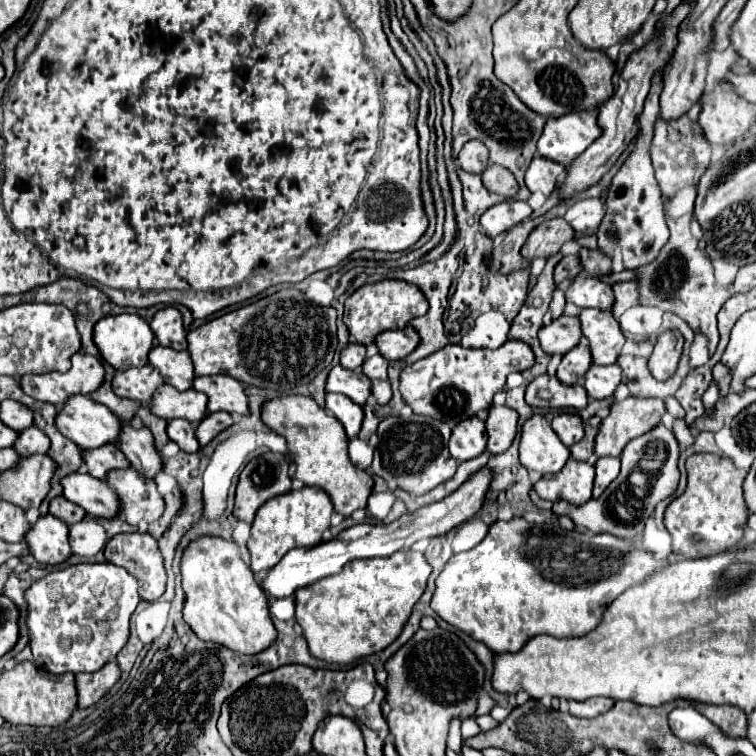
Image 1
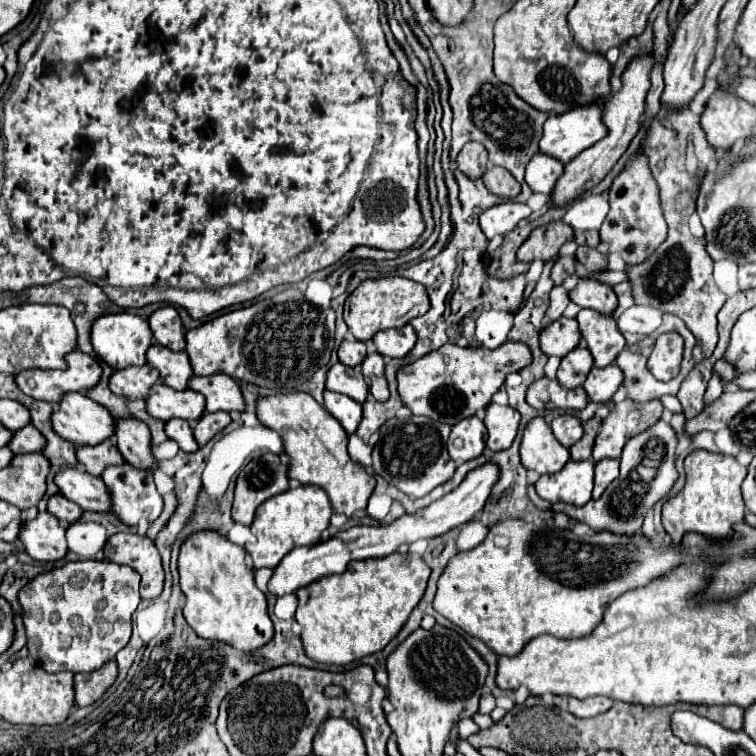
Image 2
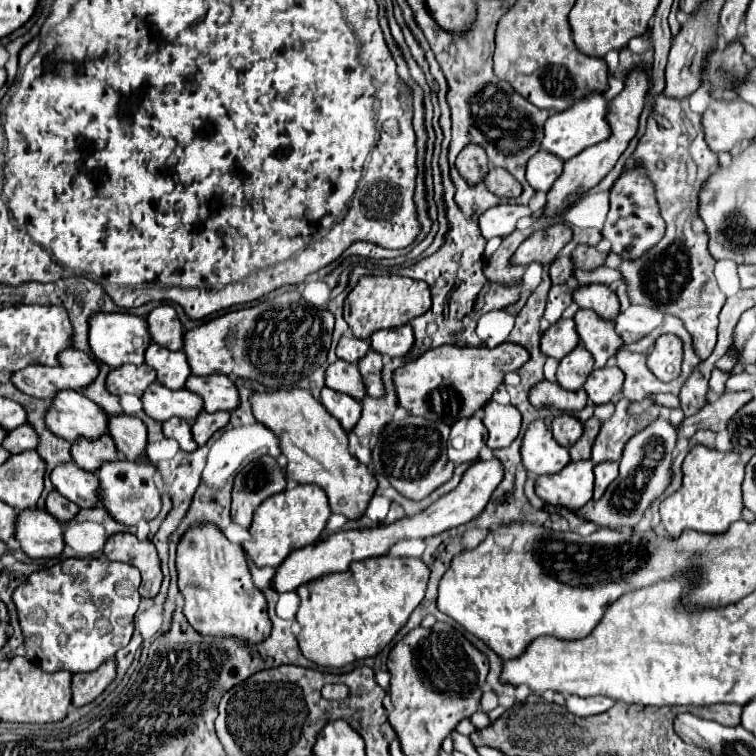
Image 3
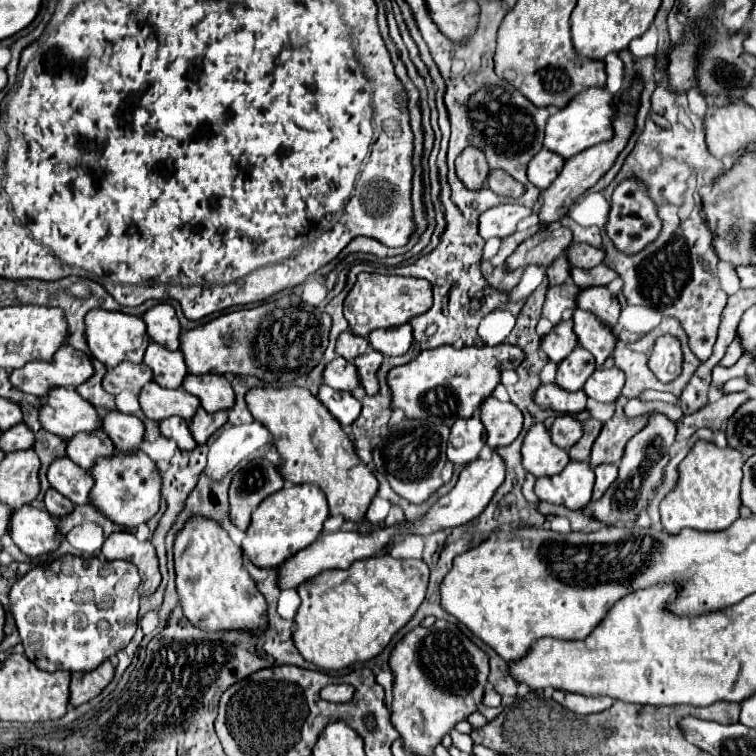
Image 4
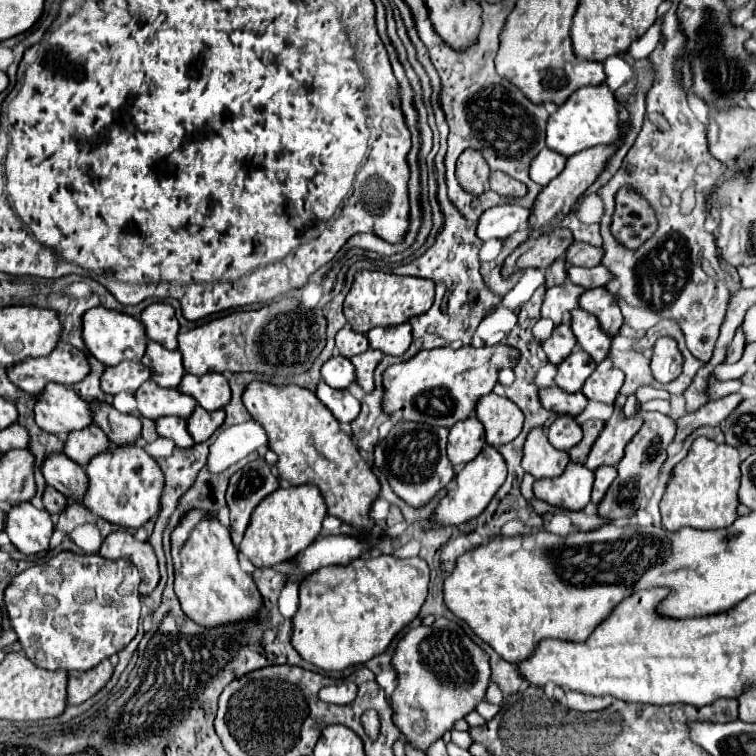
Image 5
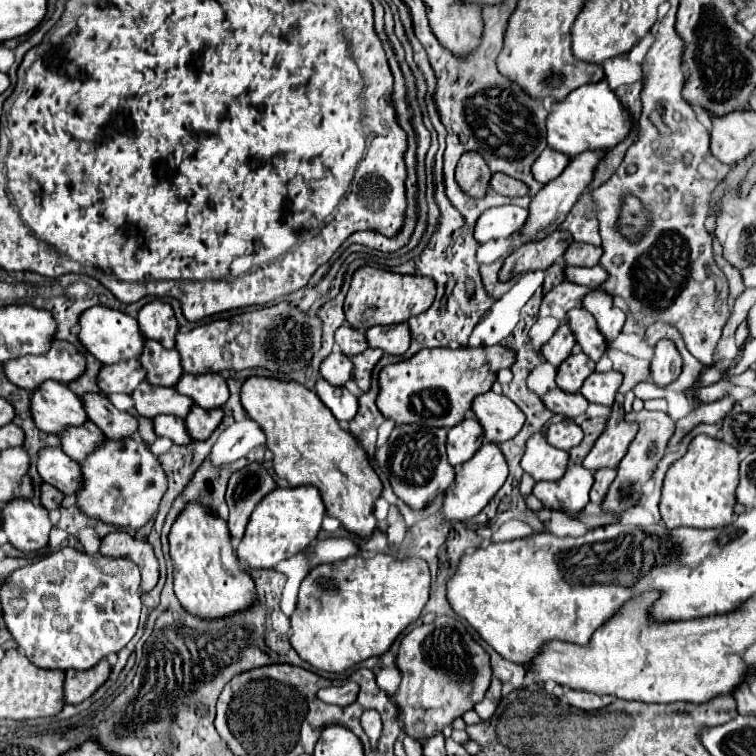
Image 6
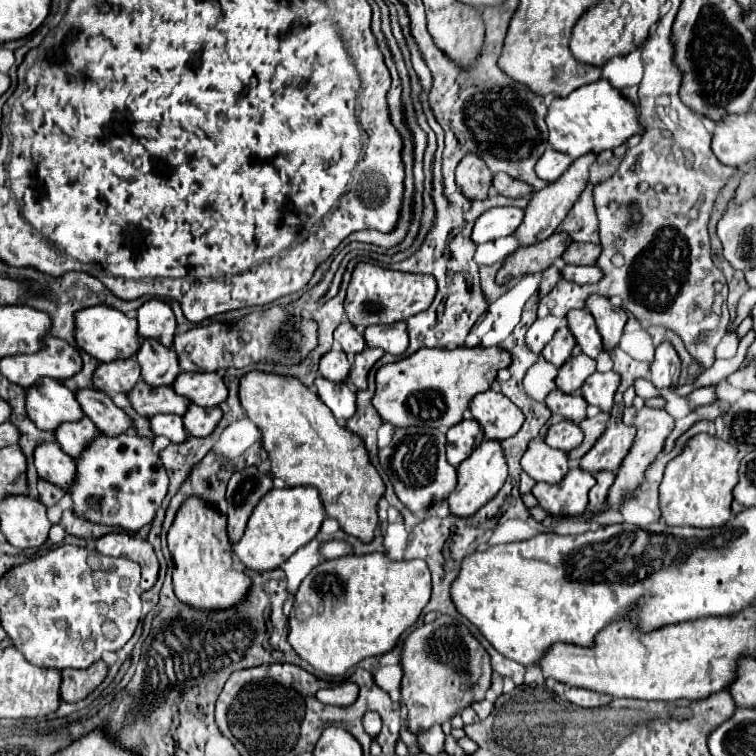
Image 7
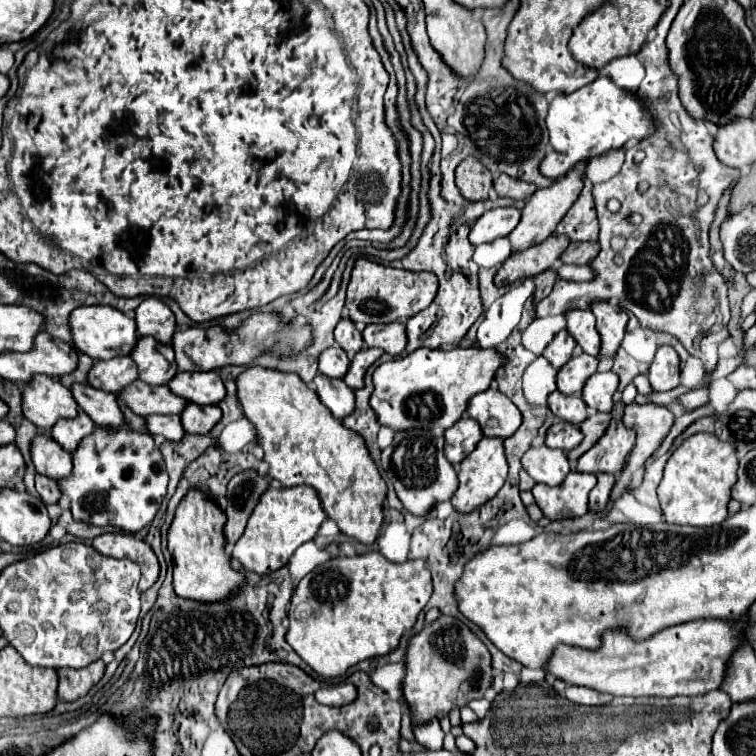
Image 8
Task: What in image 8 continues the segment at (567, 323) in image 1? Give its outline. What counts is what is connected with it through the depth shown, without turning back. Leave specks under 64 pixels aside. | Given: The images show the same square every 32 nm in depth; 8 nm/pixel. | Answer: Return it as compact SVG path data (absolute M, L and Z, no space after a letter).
M560 330L554 336L554 340L544 348L542 356L558 370L558 368L562 368L572 358L574 346L576 346L576 340L568 334L568 330Z

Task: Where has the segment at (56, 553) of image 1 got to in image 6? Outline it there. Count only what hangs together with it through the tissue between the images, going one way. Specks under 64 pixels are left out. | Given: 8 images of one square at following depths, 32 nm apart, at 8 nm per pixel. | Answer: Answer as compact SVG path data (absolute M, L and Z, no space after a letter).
M12 500L2 508L2 530L6 532L12 546L16 546L22 552L38 552L46 548L52 522L48 518L48 510L44 506L32 504L32 500Z

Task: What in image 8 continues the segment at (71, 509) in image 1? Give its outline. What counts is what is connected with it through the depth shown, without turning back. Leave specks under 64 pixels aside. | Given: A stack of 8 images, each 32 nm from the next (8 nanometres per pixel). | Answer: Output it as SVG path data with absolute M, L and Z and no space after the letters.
M36 474L36 490L38 490L38 494L46 506L56 504L62 496L58 490L58 484L46 476L40 476L40 474Z

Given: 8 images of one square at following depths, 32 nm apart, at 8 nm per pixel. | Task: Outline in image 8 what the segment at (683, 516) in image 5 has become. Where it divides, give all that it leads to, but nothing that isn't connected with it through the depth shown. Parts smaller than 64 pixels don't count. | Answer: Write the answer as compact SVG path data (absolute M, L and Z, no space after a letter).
M700 432L686 438L682 446L670 456L664 468L664 478L658 486L658 498L664 520L668 524L698 528L722 524L728 518L730 490L738 480L736 470L738 458L730 442L722 442L708 432Z

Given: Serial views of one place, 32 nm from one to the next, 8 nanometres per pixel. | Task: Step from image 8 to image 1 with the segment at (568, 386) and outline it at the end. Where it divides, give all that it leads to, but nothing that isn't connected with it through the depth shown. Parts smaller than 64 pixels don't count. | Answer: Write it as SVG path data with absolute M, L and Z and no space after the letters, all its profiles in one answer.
M578 344L576 348L572 348L566 356L562 356L562 362L558 366L556 376L560 378L562 384L576 384L584 378L586 370L592 364L592 356L590 356L590 348L584 344Z

